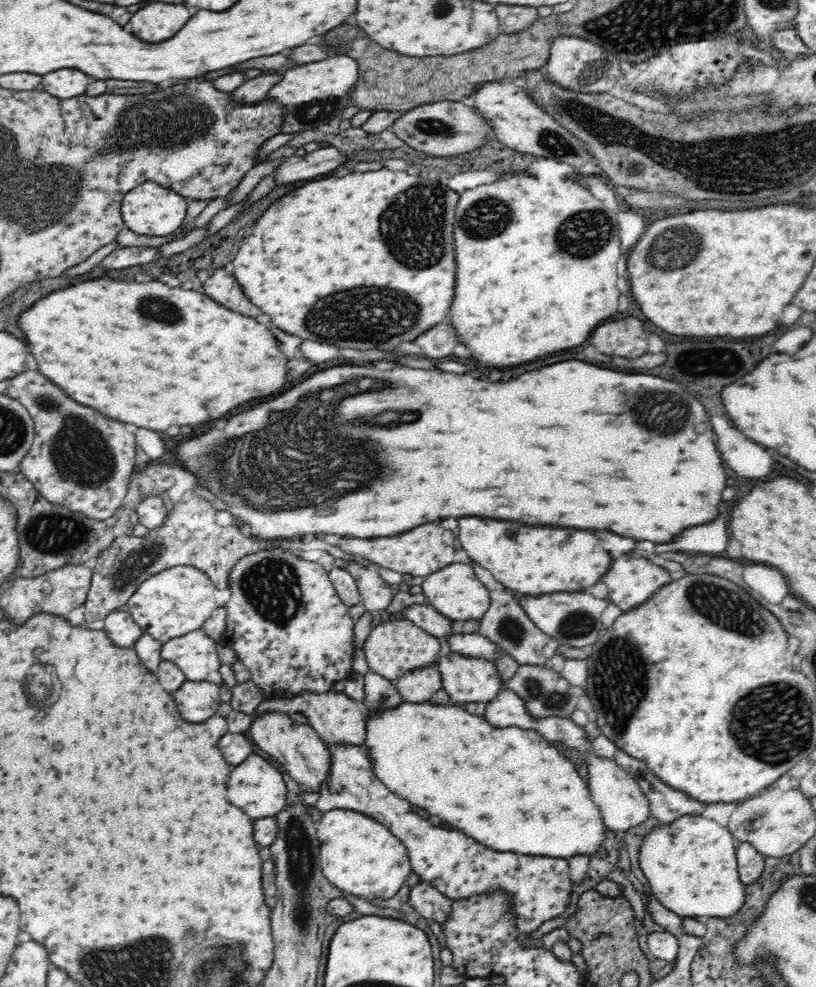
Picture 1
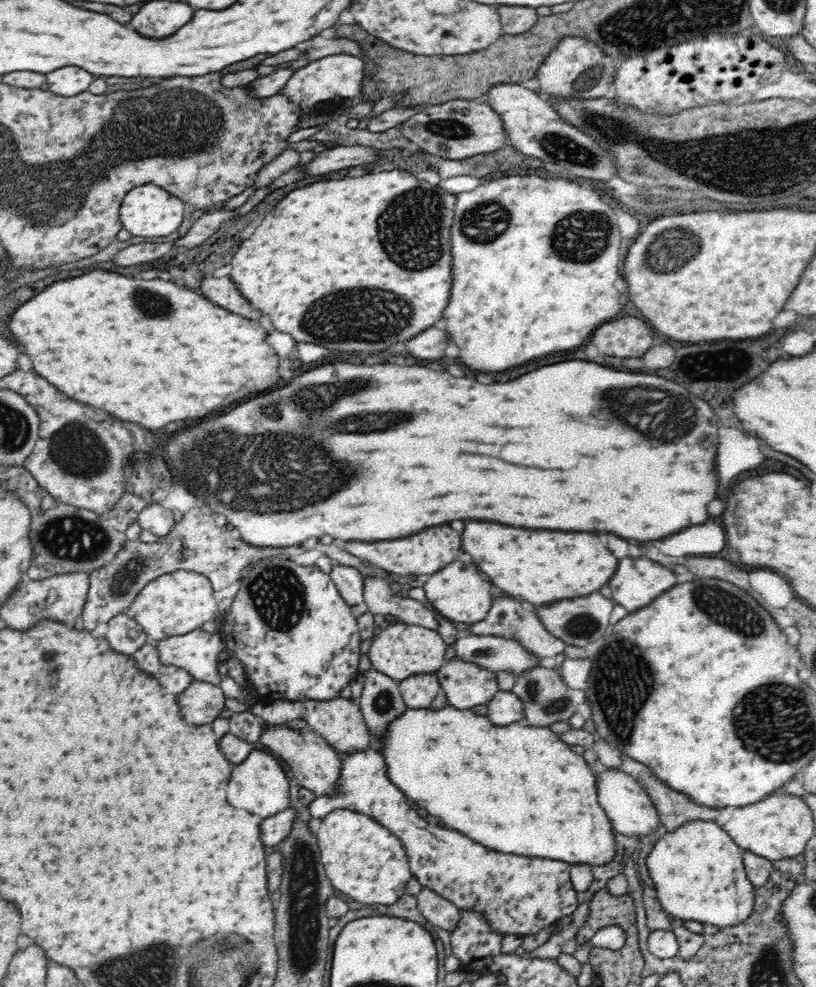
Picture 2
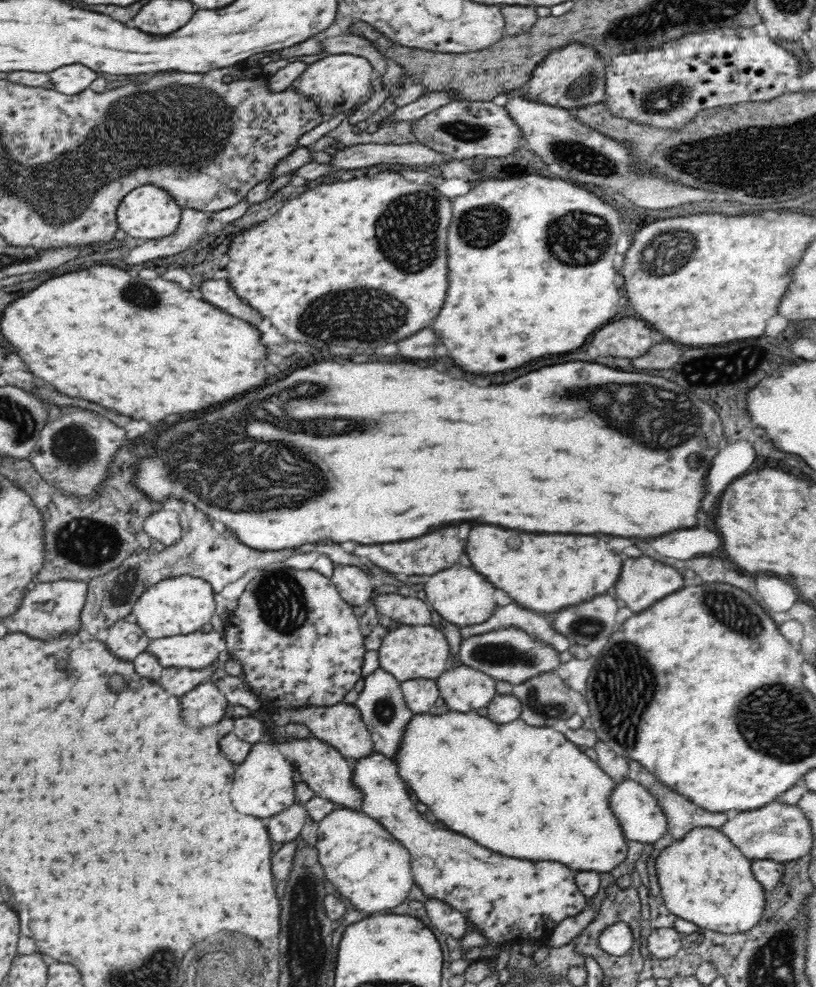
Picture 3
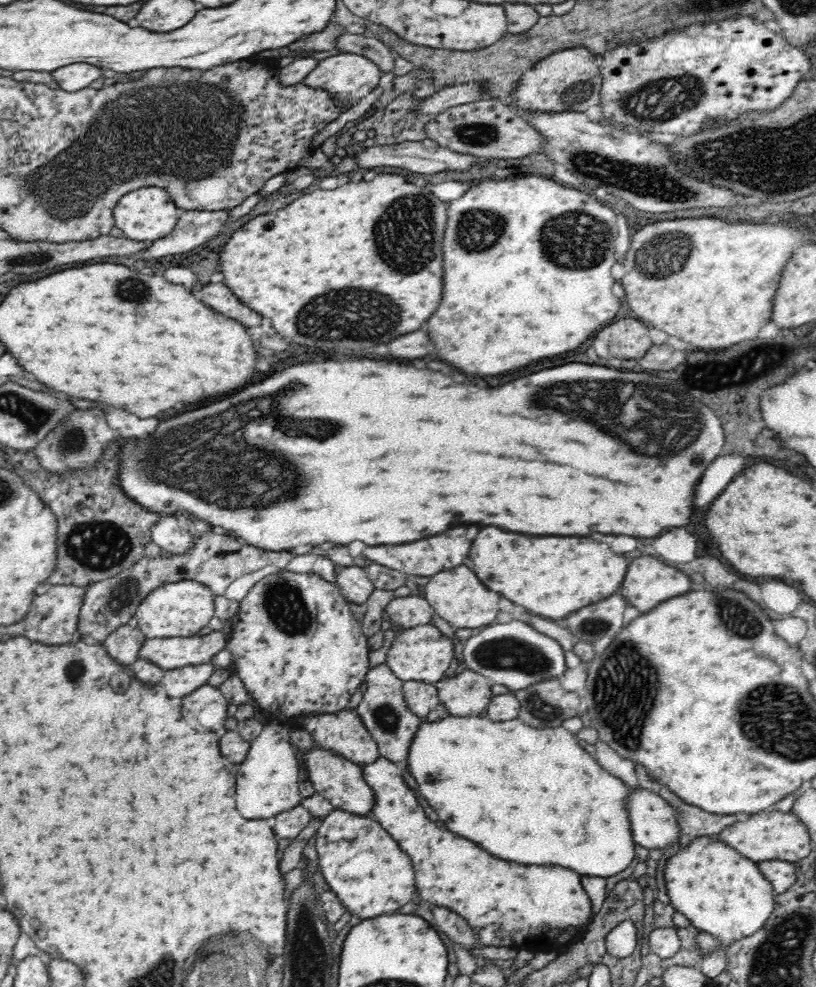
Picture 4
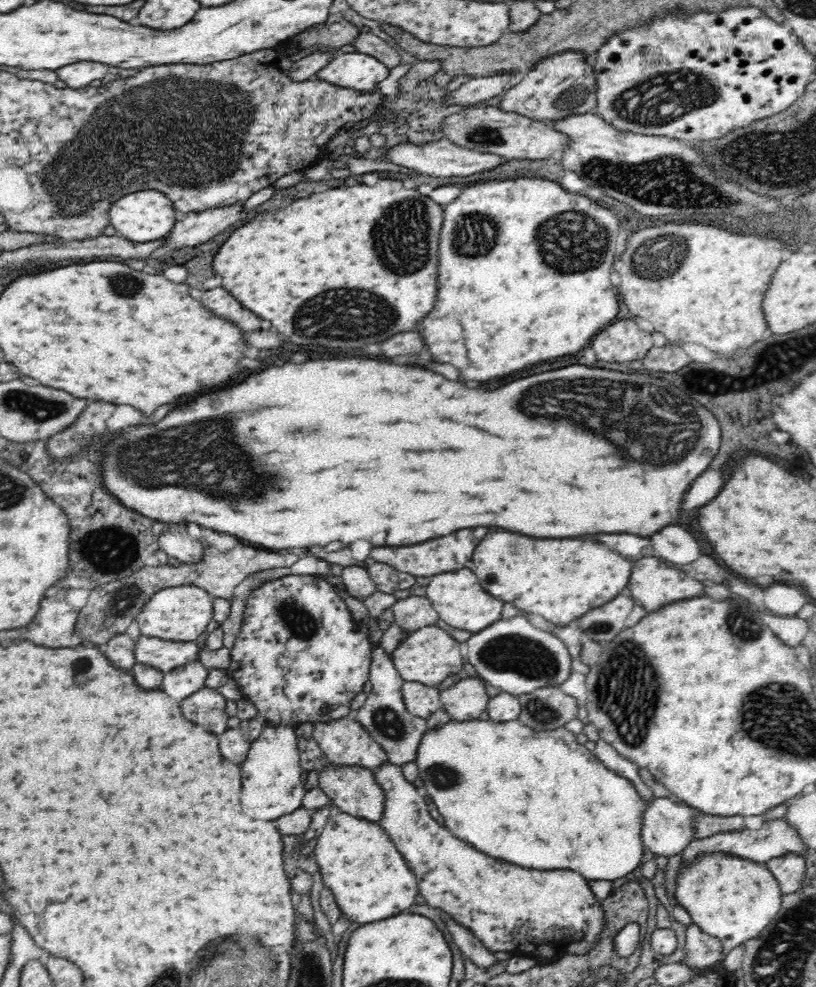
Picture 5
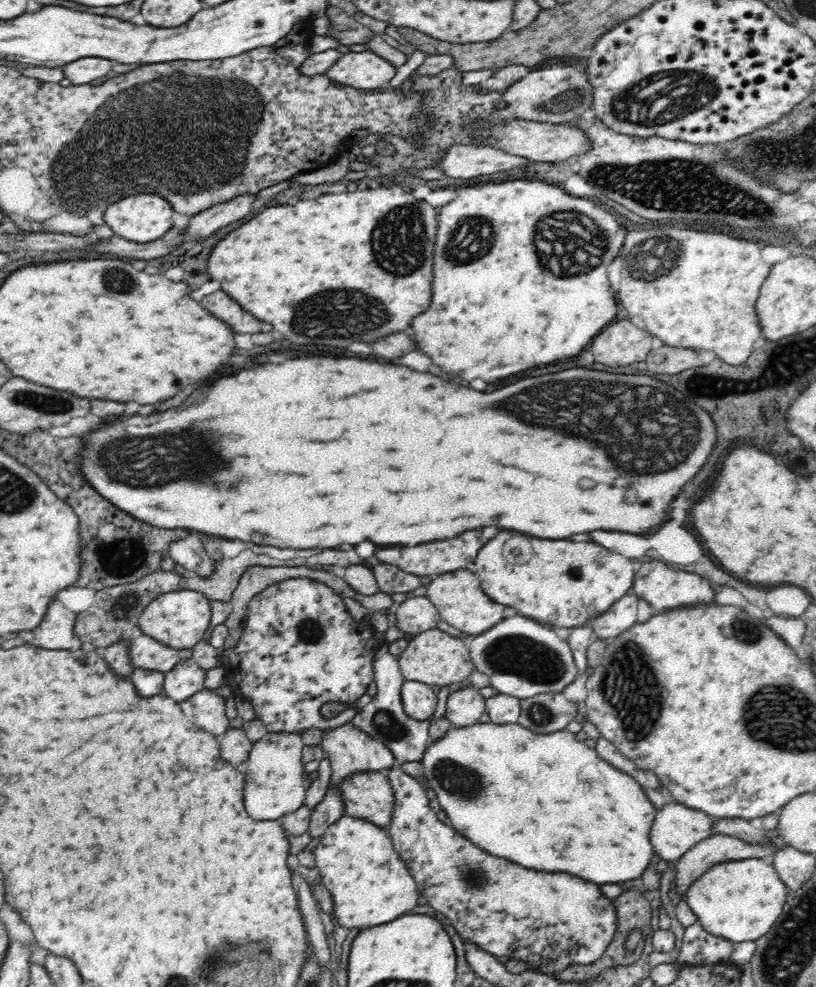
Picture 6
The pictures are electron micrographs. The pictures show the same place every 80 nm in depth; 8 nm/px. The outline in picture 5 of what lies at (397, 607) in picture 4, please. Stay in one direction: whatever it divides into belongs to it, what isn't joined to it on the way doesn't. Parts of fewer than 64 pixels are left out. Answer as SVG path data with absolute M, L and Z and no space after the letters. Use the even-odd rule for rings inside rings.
M411 595L405 600L397 600L391 608L394 611L394 623L404 630L415 631L439 622L439 615L424 597Z

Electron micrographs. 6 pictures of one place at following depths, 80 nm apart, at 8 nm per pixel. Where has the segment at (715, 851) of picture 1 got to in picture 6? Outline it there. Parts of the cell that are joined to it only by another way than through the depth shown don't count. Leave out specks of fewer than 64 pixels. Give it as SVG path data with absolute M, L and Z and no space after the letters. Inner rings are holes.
M756 858L727 861L708 868L699 879L688 884L682 899L692 909L706 932L729 940L736 946L746 940L756 941L772 929L783 912L788 890L776 869L767 860Z

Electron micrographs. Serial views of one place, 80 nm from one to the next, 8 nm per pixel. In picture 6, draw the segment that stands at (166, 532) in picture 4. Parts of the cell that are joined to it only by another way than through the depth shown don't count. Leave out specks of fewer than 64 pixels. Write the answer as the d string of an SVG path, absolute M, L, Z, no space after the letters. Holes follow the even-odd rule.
M186 534L180 540L168 542L168 554L182 568L193 570L200 576L208 576L214 570L214 561L202 541L193 535Z

